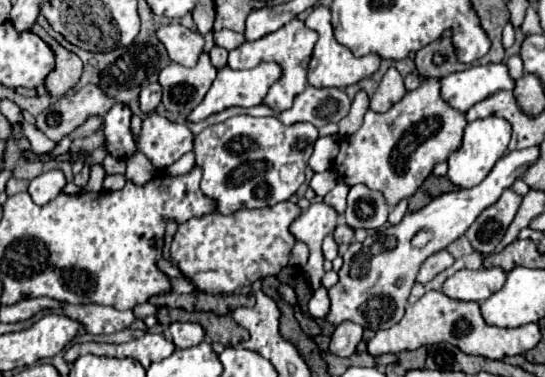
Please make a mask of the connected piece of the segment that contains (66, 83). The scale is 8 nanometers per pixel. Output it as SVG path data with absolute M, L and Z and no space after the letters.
M35 23L31 31L37 33L55 53L57 63L55 63L55 69L47 75L45 87L47 87L49 95L63 97L67 91L71 91L77 85L77 81L81 77L81 71L83 71L83 63L75 53L71 53L63 45L59 45L39 23Z

